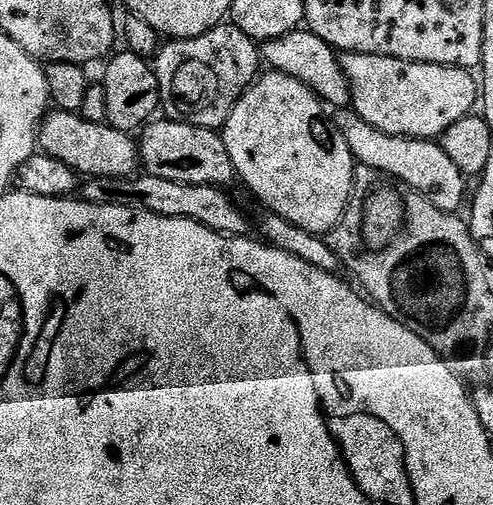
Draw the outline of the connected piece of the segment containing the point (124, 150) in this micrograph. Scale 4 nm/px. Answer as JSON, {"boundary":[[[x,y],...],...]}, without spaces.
{"boundary":[[[48,112],[39,128],[39,149],[53,159],[61,159],[84,178],[118,177],[126,179],[140,168],[139,146],[136,138],[129,133],[122,133],[106,123],[93,123],[77,113]]]}

